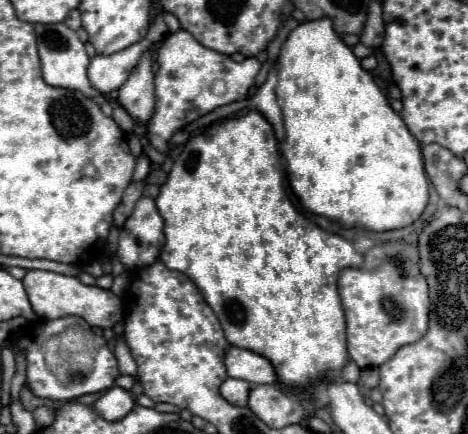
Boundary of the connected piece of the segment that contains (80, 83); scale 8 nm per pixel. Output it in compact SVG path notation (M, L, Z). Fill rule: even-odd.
M54 23L54 25L34 25L36 29L36 39L38 39L38 53L40 53L40 65L42 65L42 75L44 81L52 87L62 87L62 89L72 89L80 91L88 97L100 95L88 81L86 69L90 65L90 57L86 55L84 43L78 39L76 31L66 27L64 23Z

